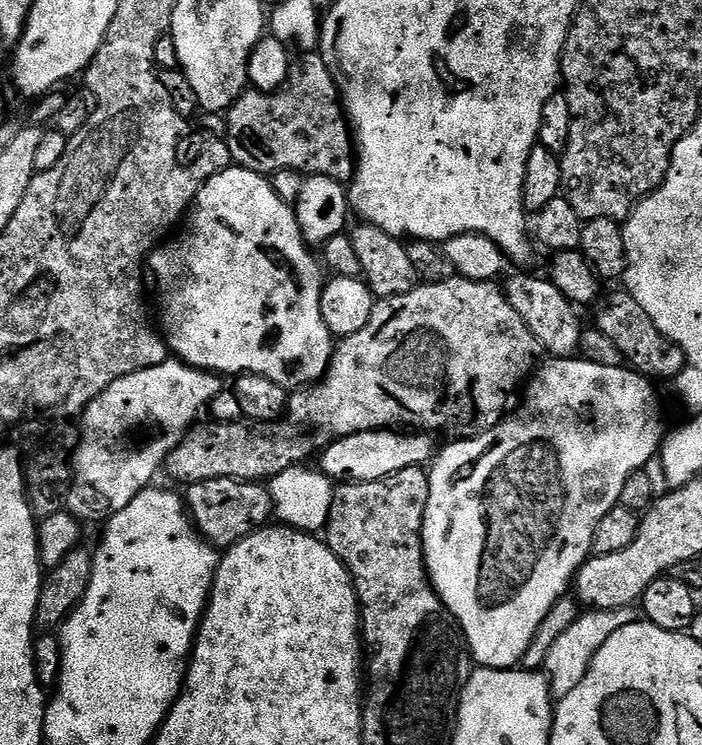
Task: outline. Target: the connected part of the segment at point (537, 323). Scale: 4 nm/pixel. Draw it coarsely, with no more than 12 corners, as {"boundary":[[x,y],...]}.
{"boundary":[[518,274],[505,296],[537,345],[581,351],[577,309],[548,278]]}

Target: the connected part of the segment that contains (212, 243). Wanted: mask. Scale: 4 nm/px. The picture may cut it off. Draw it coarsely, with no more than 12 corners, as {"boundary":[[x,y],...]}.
{"boundary":[[229,166],[146,261],[205,372],[319,381],[324,268],[267,175]]}

